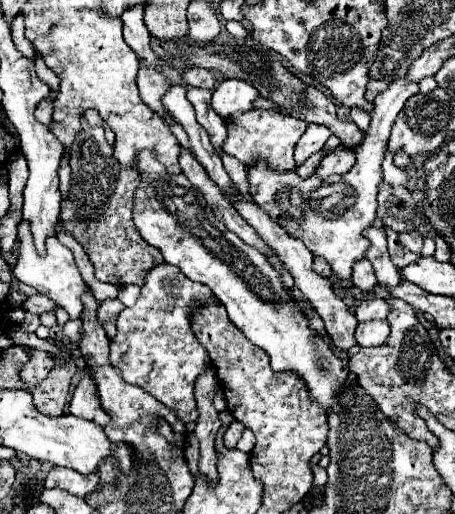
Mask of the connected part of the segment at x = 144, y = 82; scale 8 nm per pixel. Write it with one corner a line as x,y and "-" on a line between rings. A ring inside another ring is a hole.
139,70
139,78
137,78
137,86
139,86
139,94
143,98
143,102
157,112
159,116
169,116
163,110
163,104
159,104
159,98
163,96
163,90
167,90
169,80
153,70

